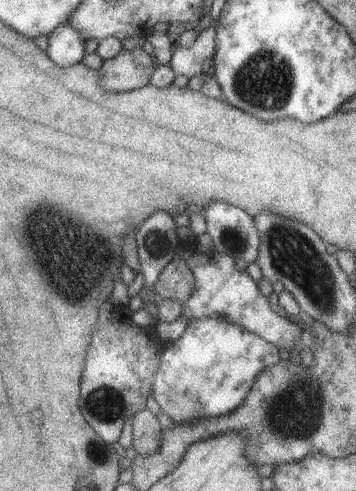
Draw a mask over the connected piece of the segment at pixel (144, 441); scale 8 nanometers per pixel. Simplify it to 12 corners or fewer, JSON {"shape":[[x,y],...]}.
{"shape":[[144,407],[133,415],[131,440],[137,454],[161,446],[158,420]]}

